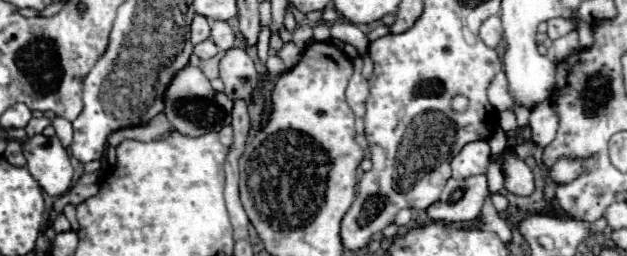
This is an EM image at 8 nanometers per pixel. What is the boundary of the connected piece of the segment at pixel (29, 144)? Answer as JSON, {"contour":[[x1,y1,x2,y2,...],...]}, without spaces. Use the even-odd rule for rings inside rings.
{"contour":[[34,135,22,143,22,149,30,175,50,197,60,197,70,189,74,169,58,137]]}

